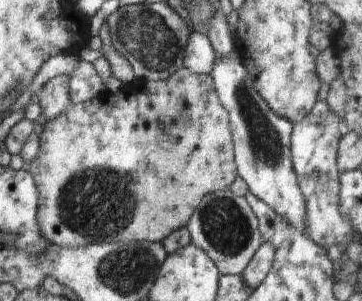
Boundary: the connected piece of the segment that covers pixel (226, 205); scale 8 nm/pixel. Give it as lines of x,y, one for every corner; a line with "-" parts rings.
230,188
206,194
186,227
192,243
208,254
218,268
219,275
241,277
250,258
263,242
256,214
253,214
244,196
237,196

